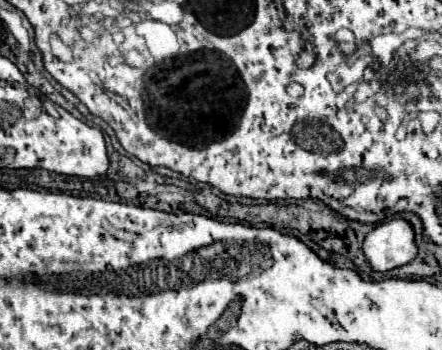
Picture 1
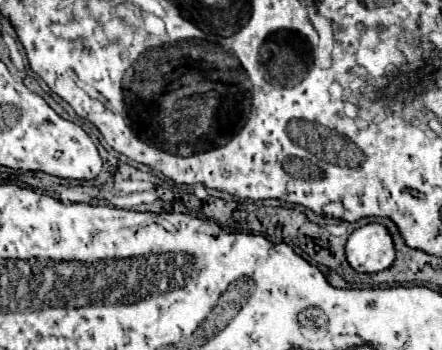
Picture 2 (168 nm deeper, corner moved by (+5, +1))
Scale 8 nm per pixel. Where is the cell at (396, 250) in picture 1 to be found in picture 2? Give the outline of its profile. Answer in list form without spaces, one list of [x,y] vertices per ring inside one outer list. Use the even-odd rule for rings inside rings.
[[[366,224],[356,228],[346,242],[346,260],[356,272],[380,272],[396,260],[394,240],[386,226]]]

